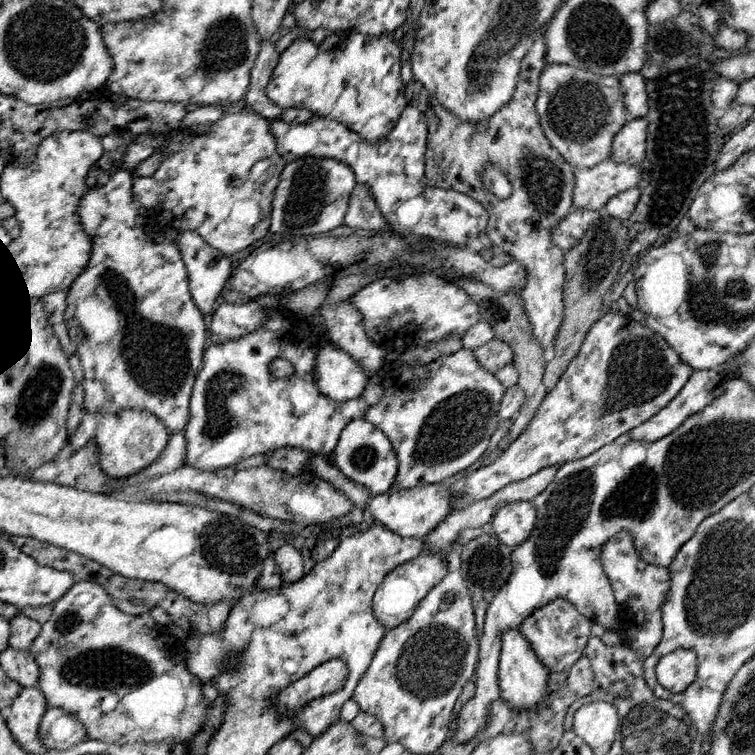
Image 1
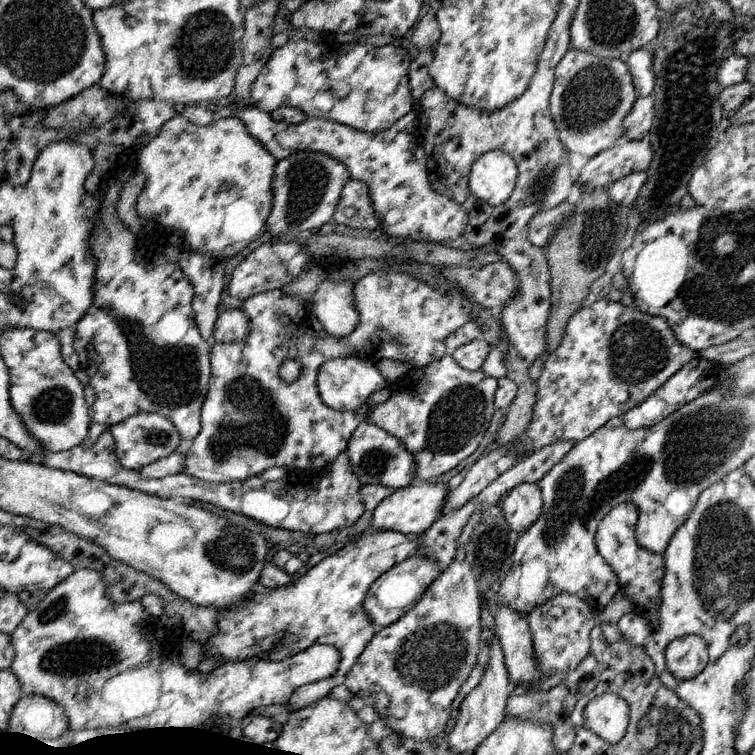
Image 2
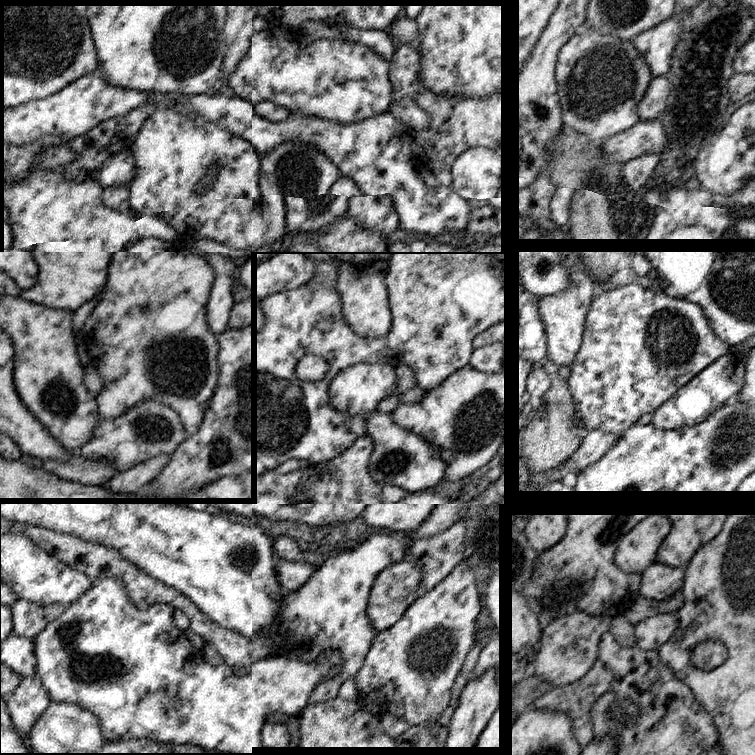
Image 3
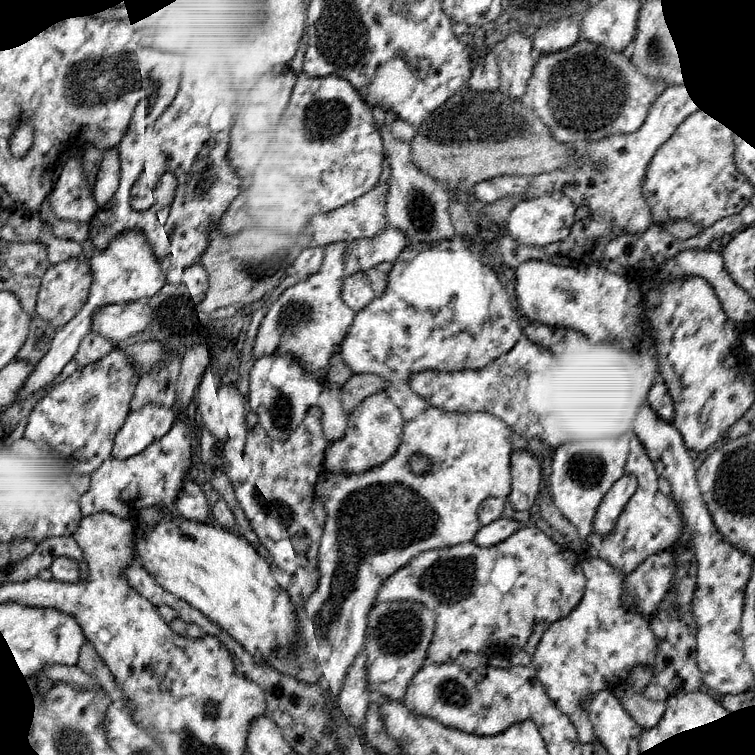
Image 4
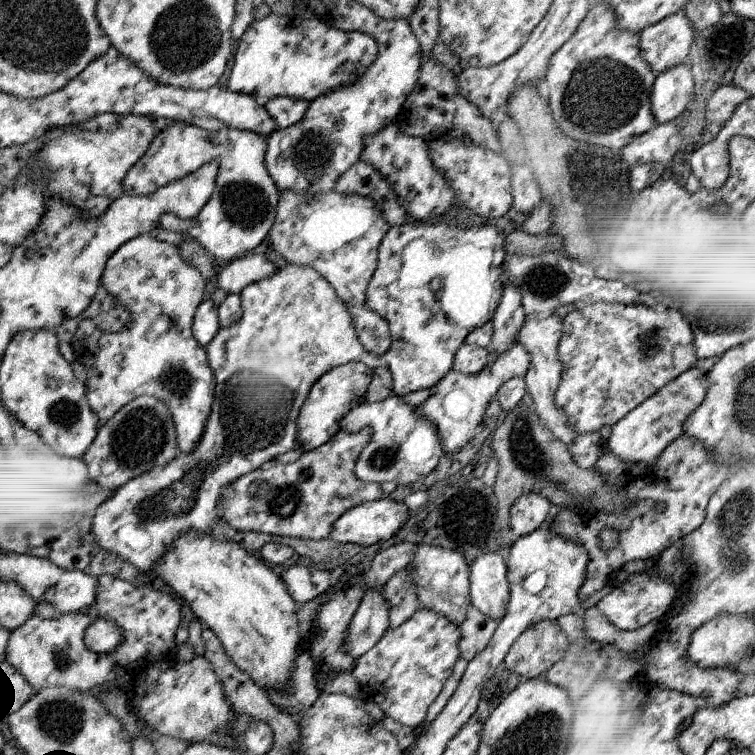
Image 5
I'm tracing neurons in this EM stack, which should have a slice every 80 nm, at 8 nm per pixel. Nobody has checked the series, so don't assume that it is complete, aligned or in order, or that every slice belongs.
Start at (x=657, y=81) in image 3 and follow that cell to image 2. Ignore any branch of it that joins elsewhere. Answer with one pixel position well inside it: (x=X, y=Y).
(x=640, y=120)

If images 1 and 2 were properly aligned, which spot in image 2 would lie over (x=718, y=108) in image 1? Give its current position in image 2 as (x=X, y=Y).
(x=717, y=87)

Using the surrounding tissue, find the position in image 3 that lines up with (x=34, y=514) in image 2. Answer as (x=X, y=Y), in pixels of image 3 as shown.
(x=41, y=526)

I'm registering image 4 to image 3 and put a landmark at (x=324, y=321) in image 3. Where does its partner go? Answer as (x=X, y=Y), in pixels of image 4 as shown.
(x=462, y=441)

